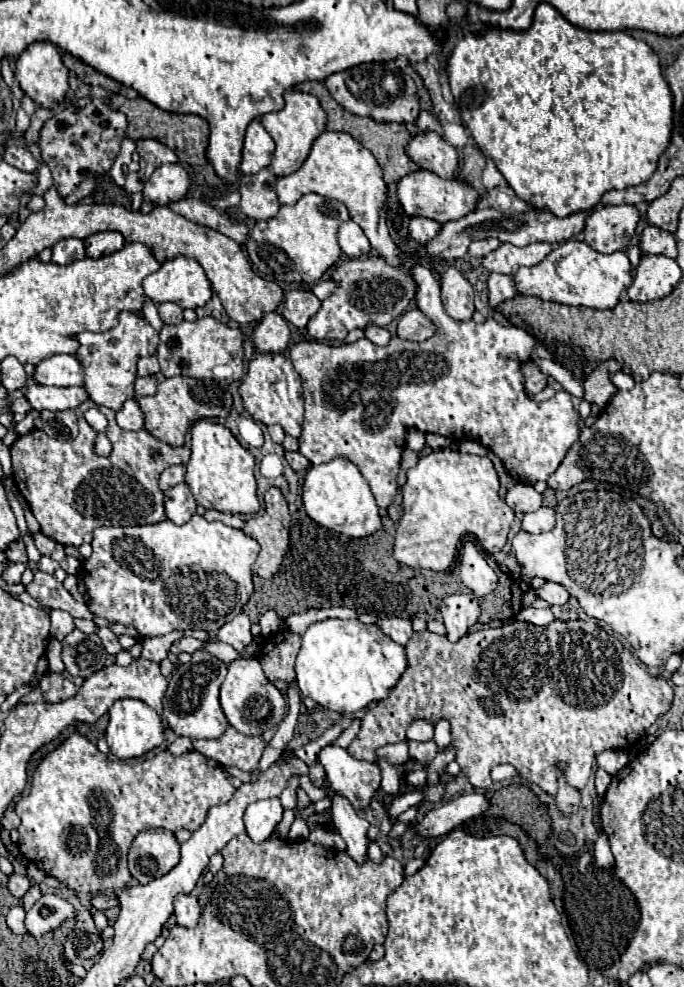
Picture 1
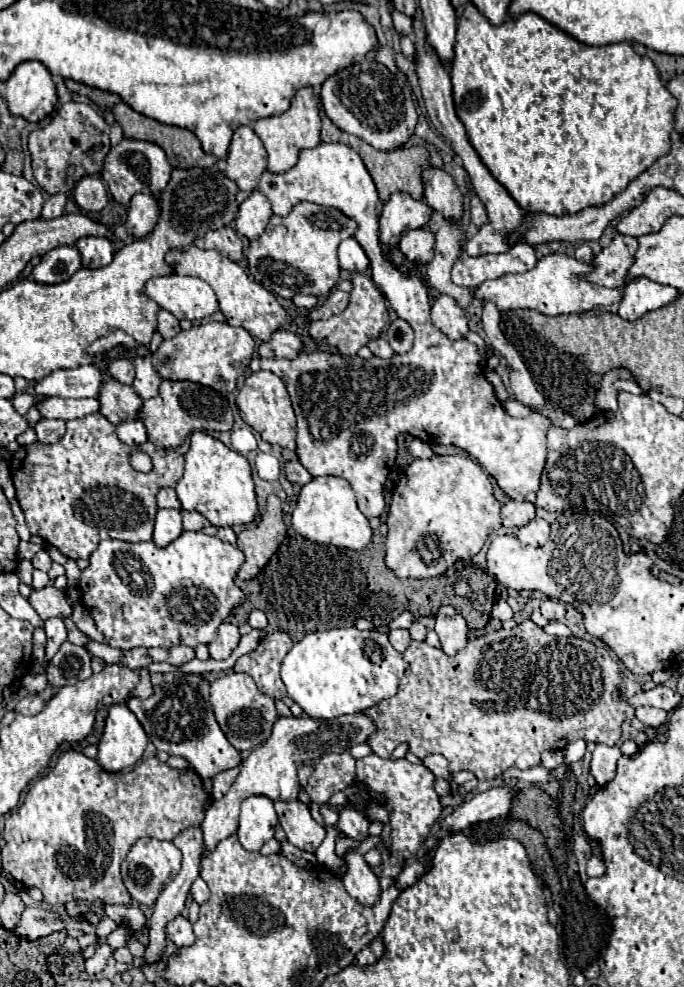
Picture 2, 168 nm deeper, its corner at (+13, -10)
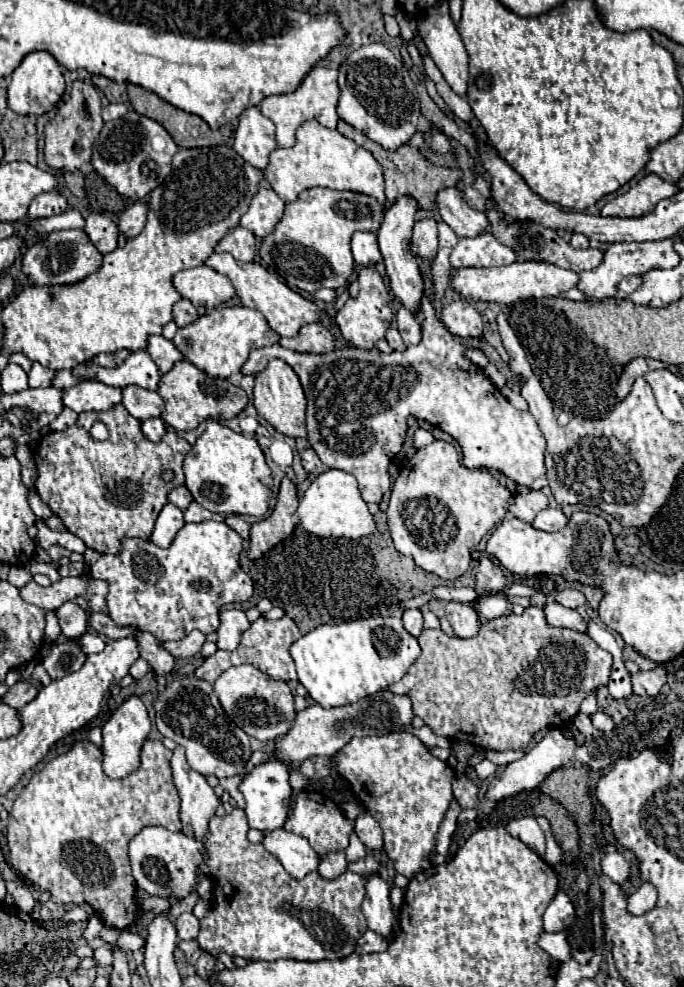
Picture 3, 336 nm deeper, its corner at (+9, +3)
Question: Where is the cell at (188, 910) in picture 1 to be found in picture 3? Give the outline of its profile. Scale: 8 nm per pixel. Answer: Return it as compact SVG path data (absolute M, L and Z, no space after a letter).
M182 913L176 921L176 929L178 929L178 937L184 941L196 939L200 933L200 923L192 913Z

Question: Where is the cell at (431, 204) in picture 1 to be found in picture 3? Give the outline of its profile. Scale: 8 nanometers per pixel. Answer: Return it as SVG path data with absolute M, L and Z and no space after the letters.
M400 197L388 211L384 217L384 223L378 229L378 243L380 243L380 251L384 255L384 263L386 263L386 273L390 279L390 289L394 293L394 297L414 315L420 311L420 299L424 295L424 281L418 269L418 261L410 251L410 231L414 227L416 221L416 211L418 205L412 197Z

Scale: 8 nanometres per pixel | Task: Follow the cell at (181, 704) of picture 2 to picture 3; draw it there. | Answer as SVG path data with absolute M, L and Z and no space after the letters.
M194 675L186 679L170 677L166 689L154 701L154 711L158 731L186 749L188 765L196 773L222 779L242 775L246 771L246 763L252 755L250 737L238 725L232 725L232 721L228 721L228 715L224 713L218 697L212 691L212 683L200 681Z

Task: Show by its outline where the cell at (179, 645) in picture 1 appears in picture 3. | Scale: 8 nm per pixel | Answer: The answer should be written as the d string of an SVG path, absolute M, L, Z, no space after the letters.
M192 631L188 633L184 639L180 641L166 641L164 647L176 657L176 659L188 659L188 657L194 657L202 645L206 641L206 635L200 633L200 631Z

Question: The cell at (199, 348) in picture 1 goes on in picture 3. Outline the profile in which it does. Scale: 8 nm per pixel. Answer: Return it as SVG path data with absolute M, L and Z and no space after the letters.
M222 307L198 317L192 325L178 329L174 343L184 353L184 359L200 365L212 377L230 377L240 373L248 355L256 347L266 347L278 343L280 335L268 325L266 317L250 307Z

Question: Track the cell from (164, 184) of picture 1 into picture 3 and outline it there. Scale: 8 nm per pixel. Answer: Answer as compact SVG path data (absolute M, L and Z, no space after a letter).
M134 203L130 205L122 215L120 215L120 221L118 221L118 229L120 233L126 237L126 239L132 239L136 235L142 233L144 225L146 225L146 213L148 213L148 207L144 203Z

